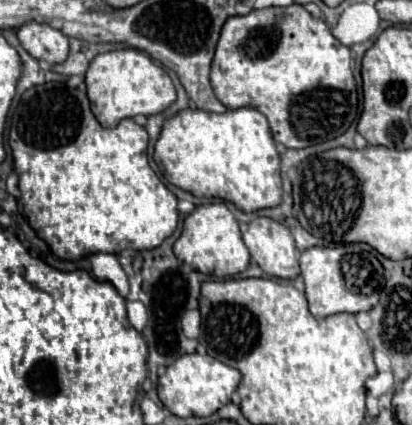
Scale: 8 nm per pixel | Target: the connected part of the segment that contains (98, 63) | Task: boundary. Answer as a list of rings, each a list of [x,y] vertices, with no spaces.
[[[118,49],[96,55],[86,71],[86,89],[92,103],[92,113],[102,127],[116,127],[122,119],[140,113],[162,113],[176,99],[168,73],[138,49]]]

